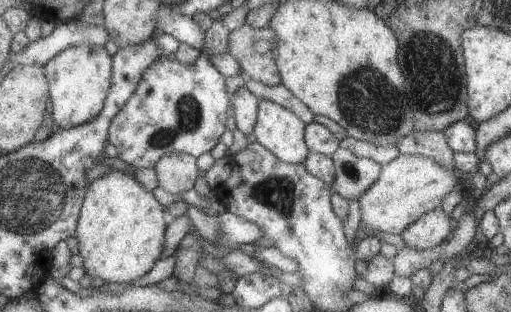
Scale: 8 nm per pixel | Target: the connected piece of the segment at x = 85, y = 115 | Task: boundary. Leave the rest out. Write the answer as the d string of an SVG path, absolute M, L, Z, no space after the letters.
M78 44L60 51L45 65L50 86L52 118L60 129L68 129L96 118L104 108L112 86L112 56L100 44Z

